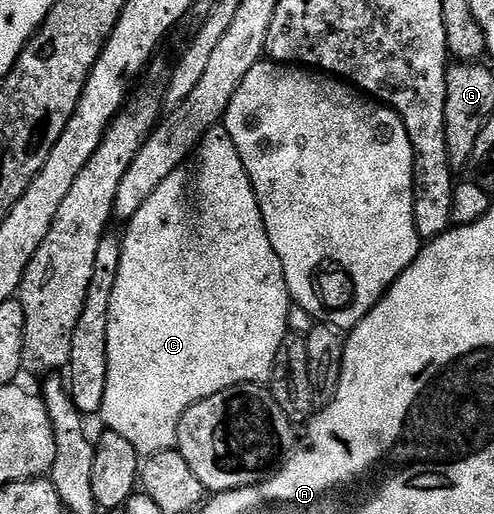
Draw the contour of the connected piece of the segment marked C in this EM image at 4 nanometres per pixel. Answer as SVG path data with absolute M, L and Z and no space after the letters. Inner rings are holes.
M224 127L211 128L200 141L186 170L170 174L146 202L142 202L142 210L127 221L128 233L122 236L122 262L118 266L118 274L114 282L114 290L110 298L110 326L108 327L108 373L106 374L106 398L102 402L98 416L104 419L104 428L114 434L122 434L134 450L145 457L155 452L171 452L176 448L178 426L182 422L182 414L191 404L210 398L227 388L239 384L264 384L271 381L274 370L274 358L278 358L278 346L291 333L306 336L315 327L316 321L308 311L292 303L292 295L286 286L286 274L282 274L282 262L278 262L278 254L274 254L274 246L270 246L270 238L264 229L264 219L260 213L260 203L252 189L250 178L242 166L242 158L238 158L238 150Z

